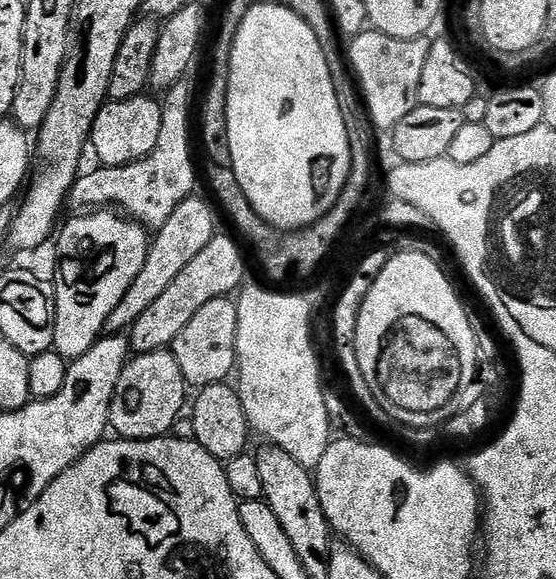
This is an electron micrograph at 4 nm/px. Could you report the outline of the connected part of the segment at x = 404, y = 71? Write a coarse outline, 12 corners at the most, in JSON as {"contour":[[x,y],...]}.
{"contour":[[365,29],[346,59],[373,128],[419,104],[428,37]]}

